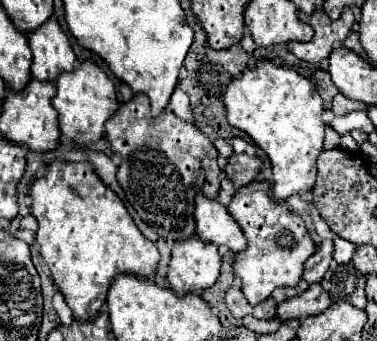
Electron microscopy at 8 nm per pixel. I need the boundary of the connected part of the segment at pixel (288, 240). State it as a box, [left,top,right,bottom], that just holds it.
[227,182,315,304]

